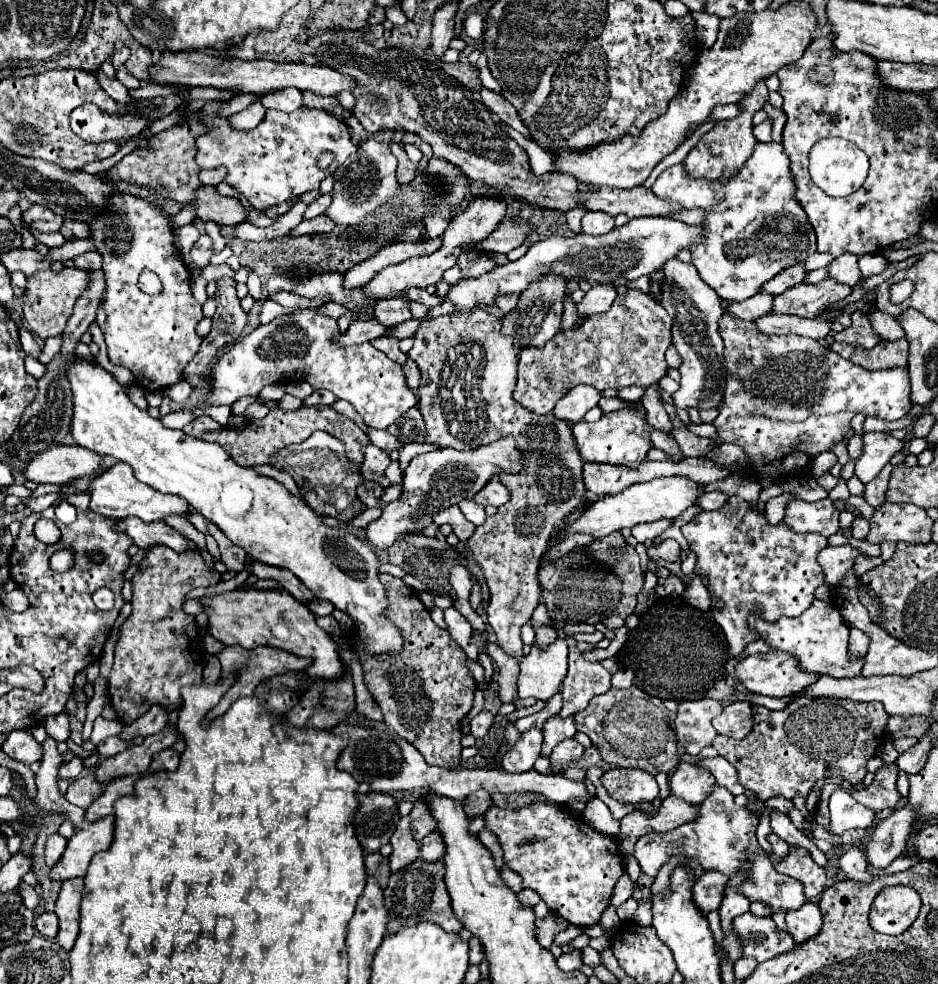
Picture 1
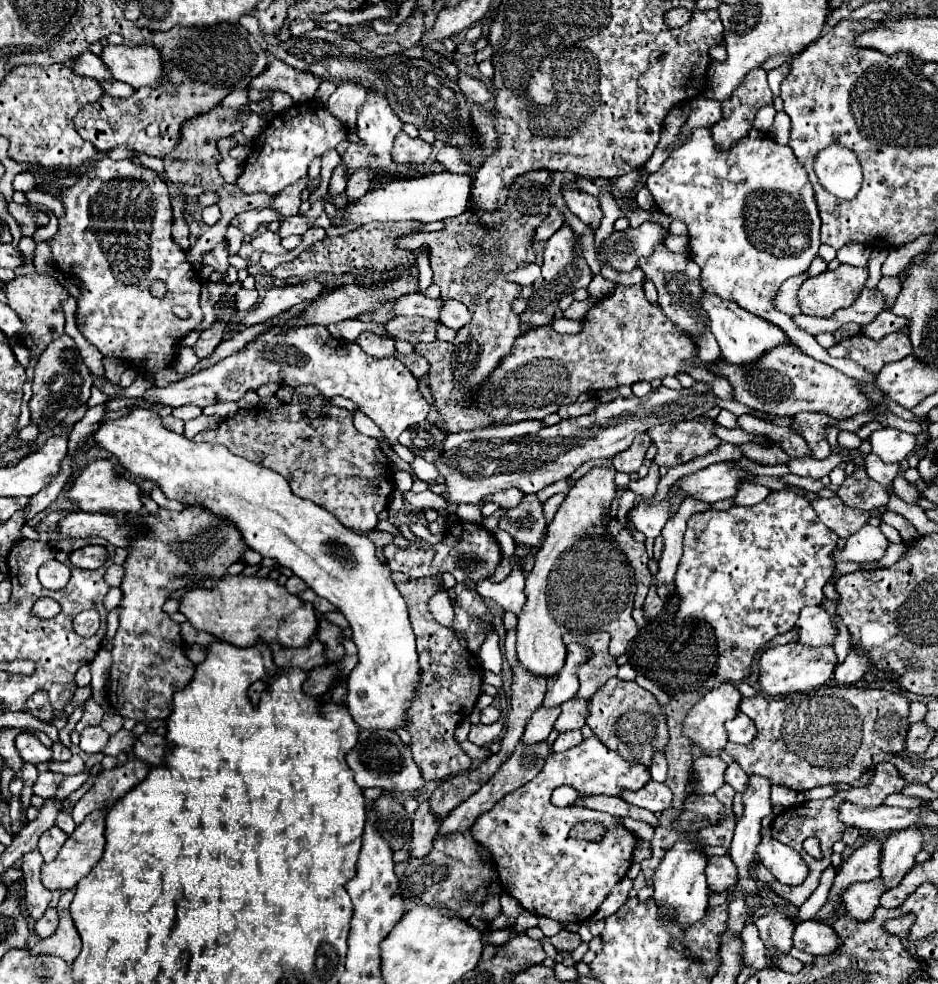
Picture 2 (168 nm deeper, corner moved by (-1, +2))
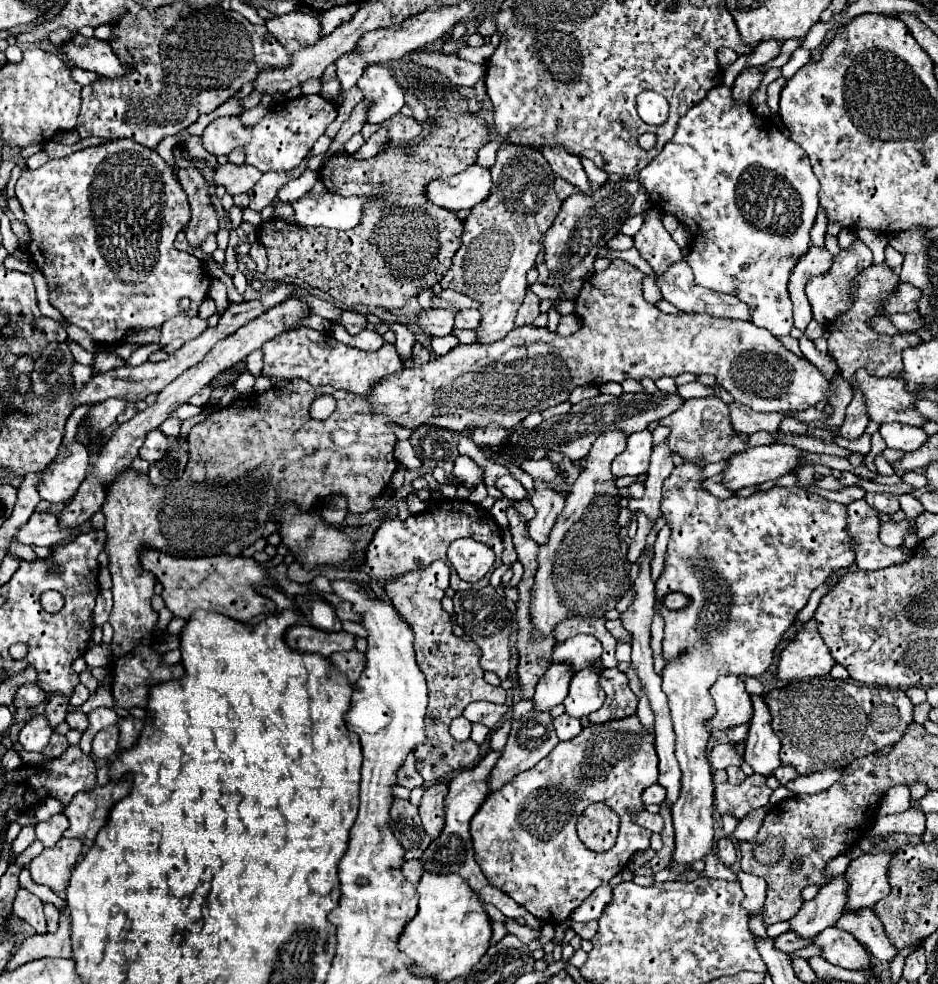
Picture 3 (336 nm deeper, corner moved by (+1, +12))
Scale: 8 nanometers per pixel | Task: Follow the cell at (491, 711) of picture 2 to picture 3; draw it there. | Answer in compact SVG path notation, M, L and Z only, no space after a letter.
M475 701L471 703L465 711L463 711L463 717L469 719L471 723L483 723L487 727L495 727L501 717L507 713L507 705L499 705L499 703L489 703L489 701Z

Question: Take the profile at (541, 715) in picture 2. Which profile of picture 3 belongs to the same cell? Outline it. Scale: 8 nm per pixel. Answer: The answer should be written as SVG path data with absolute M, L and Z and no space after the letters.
M567 663L561 665L551 665L547 673L539 679L535 695L533 695L533 711L539 713L549 713L553 707L561 705L563 699L567 697L569 691L569 681L573 673Z

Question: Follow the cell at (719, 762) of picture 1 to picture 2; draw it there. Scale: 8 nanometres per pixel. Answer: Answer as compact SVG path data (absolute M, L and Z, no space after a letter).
M731 763L725 771L725 781L735 789L735 791L745 791L747 789L747 781L749 781L749 775L737 765L737 763Z

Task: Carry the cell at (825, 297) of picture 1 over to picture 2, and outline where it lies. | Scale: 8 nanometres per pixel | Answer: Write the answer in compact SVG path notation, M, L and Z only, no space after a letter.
M839 265L835 271L825 271L807 279L799 289L799 305L805 315L833 317L837 309L851 307L869 279L867 267Z

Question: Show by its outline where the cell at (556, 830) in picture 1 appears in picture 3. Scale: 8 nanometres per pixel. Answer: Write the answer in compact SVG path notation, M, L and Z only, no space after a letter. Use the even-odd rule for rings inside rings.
M637 715L607 721L603 725L589 725L575 739L557 743L557 747L533 769L519 773L503 789L489 793L485 803L473 815L471 837L475 859L481 865L483 875L491 885L513 897L543 923L559 923L569 919L573 909L577 909L599 885L609 883L613 875L623 871L635 851L649 847L651 833L633 823L627 813L627 809L635 805L635 795L641 795L645 789L643 779L649 779L649 785L657 783L657 753L653 735L643 729ZM591 803L609 803L609 807L613 807L613 811L621 817L617 843L613 849L603 853L587 849L575 831L577 817Z

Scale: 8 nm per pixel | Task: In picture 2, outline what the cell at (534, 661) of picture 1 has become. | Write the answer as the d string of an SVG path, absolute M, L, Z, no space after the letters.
M595 465L585 477L573 483L547 529L541 551L535 555L535 567L527 575L527 601L517 617L517 657L535 675L551 677L563 667L563 661L547 661L547 651L561 653L561 637L565 633L607 631L613 641L623 645L637 635L637 625L631 617L635 571L607 531L607 517L617 491L613 483L615 473L613 465Z

